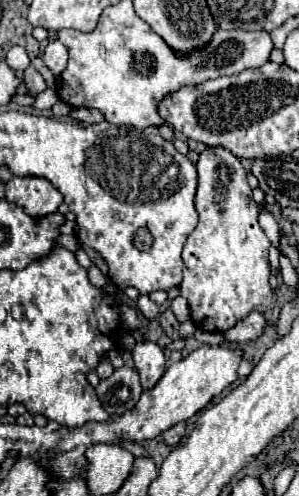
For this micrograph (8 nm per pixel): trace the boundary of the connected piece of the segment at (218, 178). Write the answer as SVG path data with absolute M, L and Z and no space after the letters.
M206 148L198 160L198 192L196 192L196 210L200 214L198 226L186 238L184 244L184 280L180 284L180 296L184 296L190 304L190 318L196 328L206 332L224 332L232 328L240 318L246 318L252 310L264 312L272 304L272 288L268 284L270 278L270 262L268 262L268 246L264 230L258 224L258 206L252 200L252 190L246 180L246 170L240 160L226 148Z

